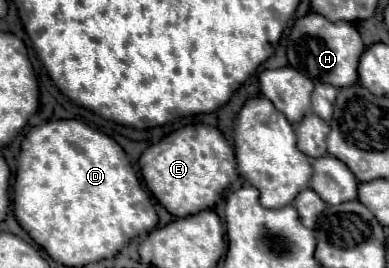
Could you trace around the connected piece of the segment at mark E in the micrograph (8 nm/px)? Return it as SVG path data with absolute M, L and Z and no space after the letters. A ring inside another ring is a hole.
M188 124L188 126L168 134L166 138L162 138L158 144L152 144L150 148L146 148L140 156L140 170L146 180L146 186L156 196L156 200L172 216L184 218L190 214L198 214L200 210L214 208L218 196L232 184L232 180L236 176L236 158L234 158L234 150L228 146L226 138L222 136L222 132L218 128L206 126L206 124Z

